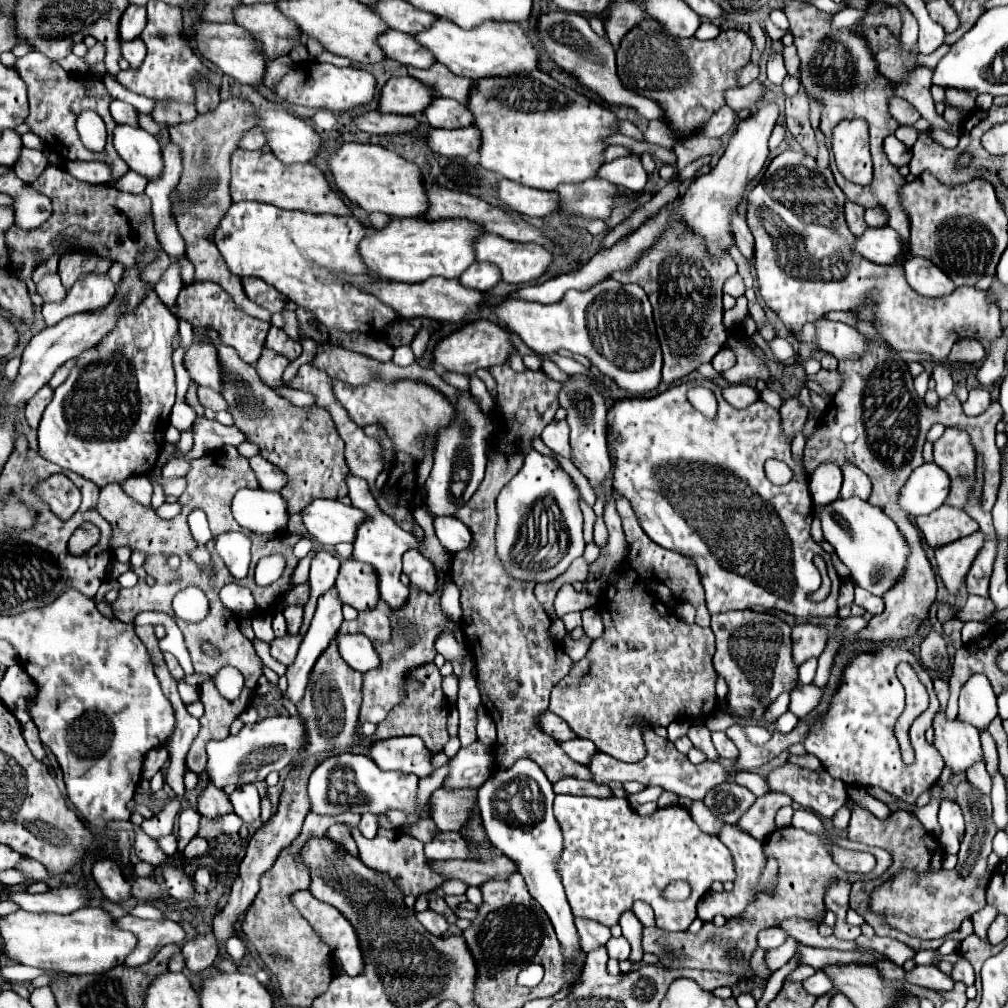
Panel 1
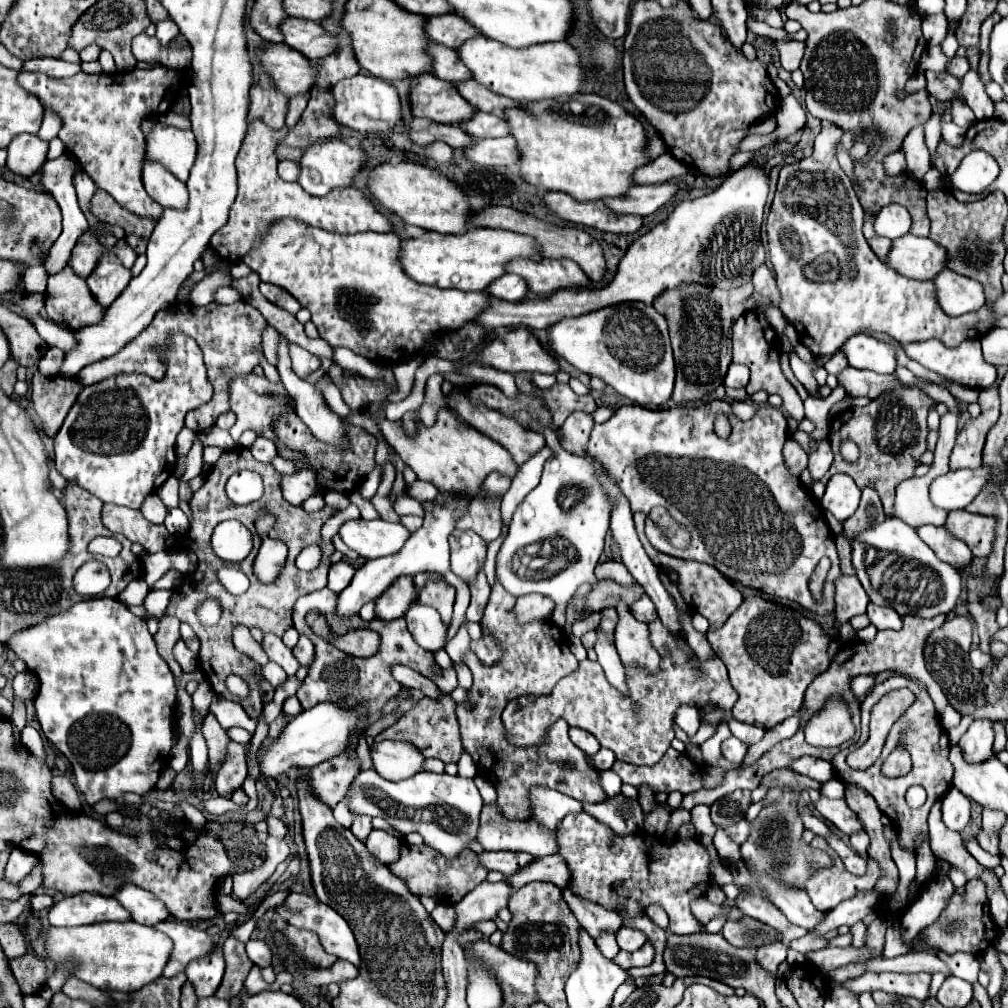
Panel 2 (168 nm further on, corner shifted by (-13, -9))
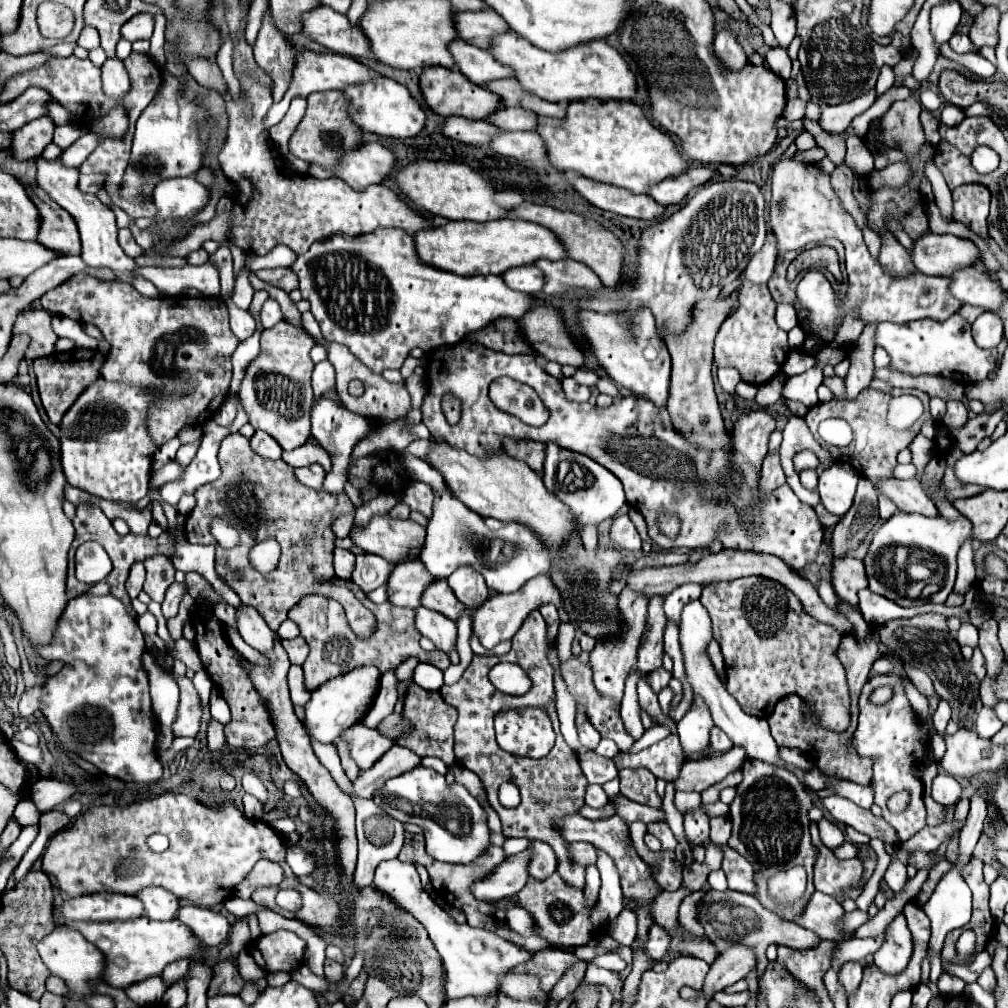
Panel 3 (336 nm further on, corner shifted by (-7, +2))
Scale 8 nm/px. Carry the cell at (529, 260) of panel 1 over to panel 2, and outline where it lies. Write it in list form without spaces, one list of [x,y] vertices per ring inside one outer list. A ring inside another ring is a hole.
[[[512,259],[504,267],[508,273],[524,277],[528,289],[536,295],[548,295],[564,287],[586,287],[590,283],[584,271],[568,259]]]

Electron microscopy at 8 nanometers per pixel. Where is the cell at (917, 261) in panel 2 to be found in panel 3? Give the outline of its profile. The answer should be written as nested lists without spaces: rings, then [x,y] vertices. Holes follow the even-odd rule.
[[[932,232],[914,240],[910,254],[916,270],[928,276],[950,276],[950,272],[974,266],[980,260],[980,250],[972,240]]]

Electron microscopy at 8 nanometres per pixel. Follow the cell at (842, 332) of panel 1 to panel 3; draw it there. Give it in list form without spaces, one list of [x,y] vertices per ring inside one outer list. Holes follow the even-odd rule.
[[[958,314],[946,318],[944,322],[936,322],[930,318],[916,320],[910,324],[880,322],[876,330],[876,344],[880,344],[892,356],[892,364],[889,365],[892,370],[906,372],[912,376],[946,376],[954,378],[960,384],[972,384],[990,378],[998,362],[996,348],[978,348],[970,334],[970,324]]]

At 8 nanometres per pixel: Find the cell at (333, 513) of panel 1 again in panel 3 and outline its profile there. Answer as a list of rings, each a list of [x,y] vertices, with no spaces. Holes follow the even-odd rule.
[[[384,514],[374,516],[366,528],[354,528],[350,536],[364,552],[378,554],[390,564],[400,564],[410,558],[414,548],[424,546],[426,530],[412,520],[394,520]]]

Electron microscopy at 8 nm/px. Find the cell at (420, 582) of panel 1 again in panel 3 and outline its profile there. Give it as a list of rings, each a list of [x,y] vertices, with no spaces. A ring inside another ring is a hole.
[[[436,580],[426,588],[426,592],[422,594],[422,606],[436,610],[454,622],[462,616],[464,610],[464,604],[458,604],[458,598],[454,596],[454,592],[450,592],[446,580]]]

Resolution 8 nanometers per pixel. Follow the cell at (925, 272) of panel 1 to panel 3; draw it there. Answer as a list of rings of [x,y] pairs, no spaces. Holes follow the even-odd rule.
[[[976,268],[956,270],[952,274],[950,292],[960,302],[984,308],[988,312],[998,312],[998,308],[1006,300],[1006,292],[994,280],[990,280],[986,272],[980,272]]]

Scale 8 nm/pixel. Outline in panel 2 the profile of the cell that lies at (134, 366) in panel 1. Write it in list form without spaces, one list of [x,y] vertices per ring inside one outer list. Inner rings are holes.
[[[170,333],[166,347],[160,349],[166,355],[166,375],[154,381],[148,375],[130,373],[114,375],[100,383],[88,385],[80,391],[76,403],[68,411],[64,425],[54,437],[54,463],[66,481],[76,481],[80,487],[102,499],[104,503],[126,505],[138,509],[146,495],[154,493],[176,467],[176,435],[184,427],[184,417],[190,409],[204,405],[212,397],[212,385],[206,377],[200,347],[192,337],[184,333]]]

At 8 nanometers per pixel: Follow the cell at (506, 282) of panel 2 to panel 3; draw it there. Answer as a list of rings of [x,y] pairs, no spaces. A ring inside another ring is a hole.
[[[534,264],[532,266],[522,266],[522,268],[512,268],[502,278],[512,290],[520,290],[520,292],[528,292],[528,294],[540,292],[542,284],[544,284],[542,270]]]

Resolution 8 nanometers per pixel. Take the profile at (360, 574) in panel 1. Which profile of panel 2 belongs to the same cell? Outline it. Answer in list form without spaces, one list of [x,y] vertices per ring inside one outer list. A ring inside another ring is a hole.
[[[398,577],[380,597],[376,597],[374,601],[376,619],[382,619],[382,621],[400,619],[408,611],[414,599],[416,599],[416,593],[414,593],[412,577]]]

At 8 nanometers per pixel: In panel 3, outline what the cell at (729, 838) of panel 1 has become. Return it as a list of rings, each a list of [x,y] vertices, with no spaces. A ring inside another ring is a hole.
[[[814,892],[804,912],[798,916],[798,924],[802,928],[810,928],[812,932],[818,932],[818,936],[822,936],[824,940],[842,942],[842,940],[854,938],[854,932],[846,932],[840,926],[842,916],[844,916],[844,910],[832,896]]]

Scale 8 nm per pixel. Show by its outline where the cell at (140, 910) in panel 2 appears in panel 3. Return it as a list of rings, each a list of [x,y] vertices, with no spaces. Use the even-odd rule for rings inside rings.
[[[144,888],[138,898],[144,902],[146,916],[152,920],[174,920],[180,908],[180,900],[176,896],[170,896],[164,888]]]

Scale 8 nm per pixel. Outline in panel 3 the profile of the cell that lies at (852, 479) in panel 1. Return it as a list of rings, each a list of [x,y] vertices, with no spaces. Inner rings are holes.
[[[860,478],[852,508],[842,516],[842,520],[836,524],[836,528],[832,532],[832,556],[834,558],[844,558],[850,550],[856,550],[876,522],[878,522],[878,496],[874,492],[872,482],[866,480],[866,478]]]

